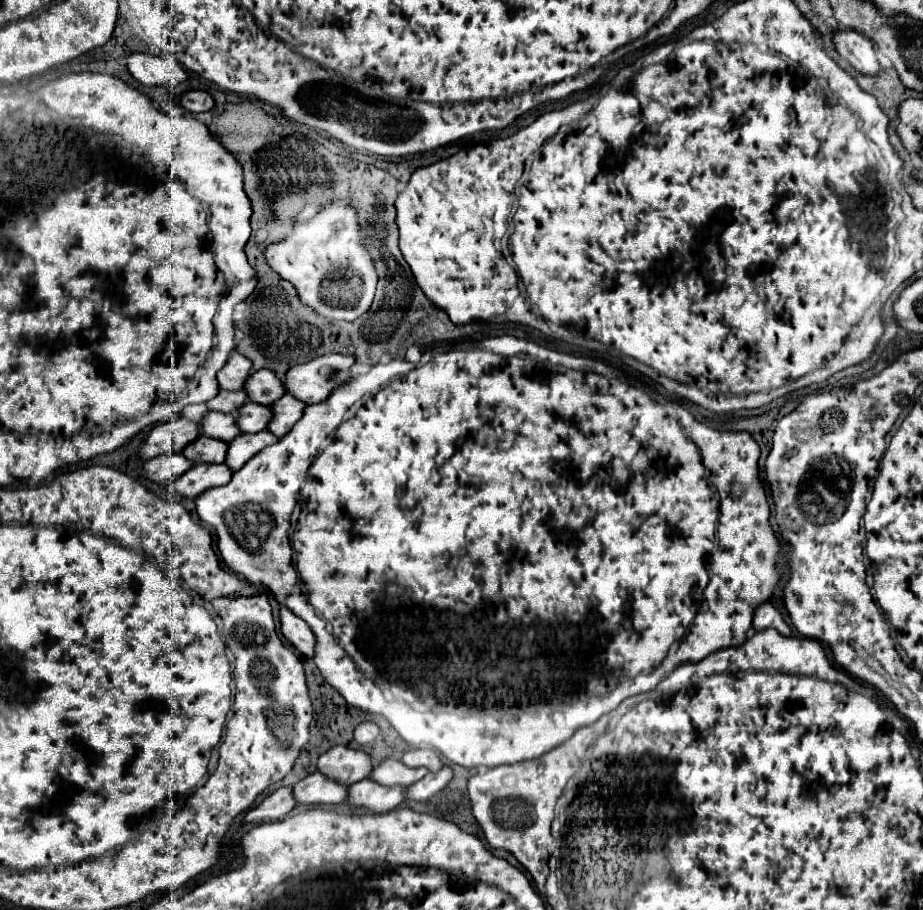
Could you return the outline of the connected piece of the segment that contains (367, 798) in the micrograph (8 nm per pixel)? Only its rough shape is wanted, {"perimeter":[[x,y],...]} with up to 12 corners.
{"perimeter":[[367,777],[347,801],[385,813],[405,801],[405,787],[381,787]]}

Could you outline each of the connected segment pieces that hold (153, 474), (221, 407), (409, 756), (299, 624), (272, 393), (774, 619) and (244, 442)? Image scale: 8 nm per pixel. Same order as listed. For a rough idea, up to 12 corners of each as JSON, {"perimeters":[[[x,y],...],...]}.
{"perimeters":[[[161,455],[145,463],[151,481],[167,485],[195,463],[185,455]],[[221,391],[207,403],[211,411],[235,413],[245,391]],[[409,749],[401,761],[409,767],[439,771],[435,749]],[[281,607],[281,631],[305,657],[313,657],[309,625]],[[271,369],[249,375],[249,401],[271,405],[285,395],[283,379]],[[771,603],[757,607],[753,615],[755,631],[773,627],[781,635],[791,635]],[[261,431],[229,441],[225,463],[237,471],[279,439]]]}

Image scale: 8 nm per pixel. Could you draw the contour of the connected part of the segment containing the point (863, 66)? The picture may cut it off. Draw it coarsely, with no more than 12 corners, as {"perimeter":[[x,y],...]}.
{"perimeter":[[837,31],[837,51],[863,75],[879,75],[873,41]]}

